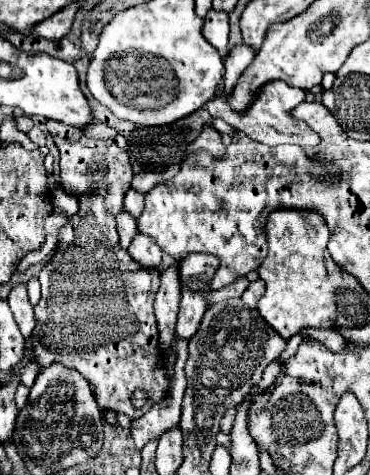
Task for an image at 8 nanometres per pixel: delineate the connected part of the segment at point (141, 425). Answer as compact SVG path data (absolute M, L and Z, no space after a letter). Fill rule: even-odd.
M177 339L171 343L175 351L174 376L168 398L155 403L141 419L133 421L131 437L135 447L141 451L149 441L161 439L161 435L173 427L179 427L181 403L185 393L185 359L187 359L187 341Z

